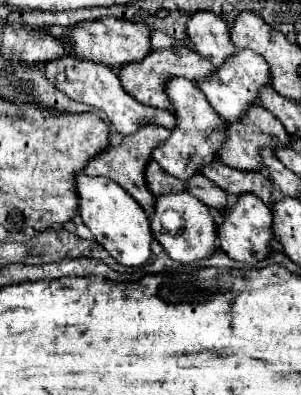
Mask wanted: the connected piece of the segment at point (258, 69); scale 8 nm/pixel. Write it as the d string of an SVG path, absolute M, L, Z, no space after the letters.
M236 49L212 75L196 79L196 85L206 95L208 103L222 115L222 119L234 121L240 119L248 105L258 101L258 89L268 85L268 65L258 53L250 49Z

